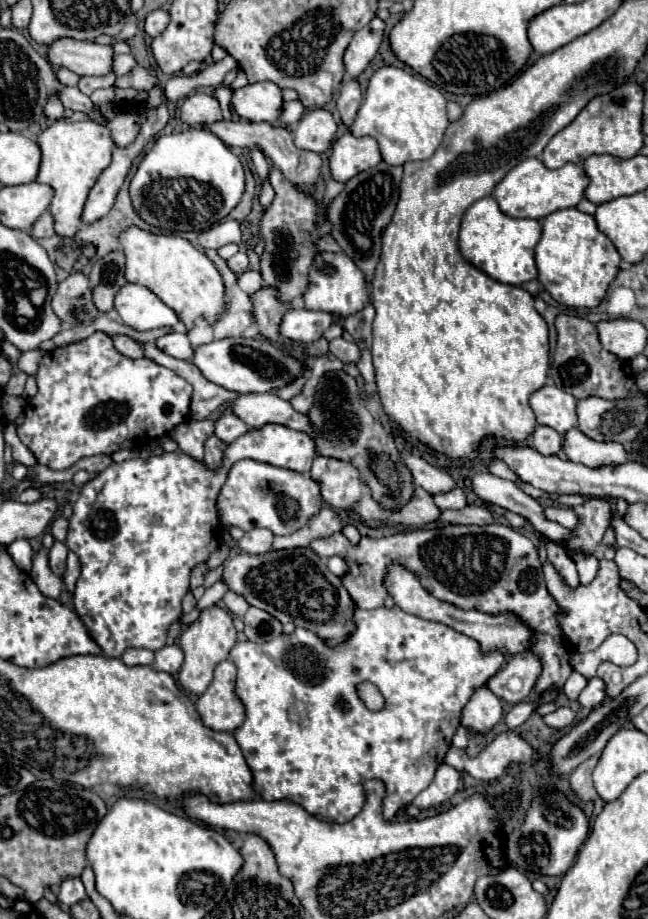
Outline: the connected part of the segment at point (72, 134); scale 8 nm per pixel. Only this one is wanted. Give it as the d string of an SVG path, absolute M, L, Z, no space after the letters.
M55 120L39 134L37 144L43 154L37 180L55 190L55 198L49 206L55 218L55 232L59 236L73 236L81 224L81 212L89 190L97 182L99 174L111 164L111 150L115 148L115 142L111 132L95 120Z

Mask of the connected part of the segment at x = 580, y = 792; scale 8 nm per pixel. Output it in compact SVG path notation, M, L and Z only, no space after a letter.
M599 756L587 758L583 764L579 764L573 770L573 774L569 778L571 780L571 788L577 792L577 796L581 800L595 800L597 798L597 792L593 788L593 780L591 780L591 772L593 772L597 760L599 760Z

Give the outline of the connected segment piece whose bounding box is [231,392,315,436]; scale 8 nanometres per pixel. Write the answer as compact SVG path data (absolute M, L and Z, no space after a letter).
M275 392L267 394L241 394L231 402L231 412L241 418L251 430L259 430L265 424L281 424L293 430L301 430L307 434L315 434L305 414L293 410L293 406L279 398Z

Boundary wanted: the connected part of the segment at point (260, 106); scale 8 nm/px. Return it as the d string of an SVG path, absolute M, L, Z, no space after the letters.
M257 82L235 90L231 104L235 112L245 120L279 124L283 96L281 88L275 86L273 82Z

